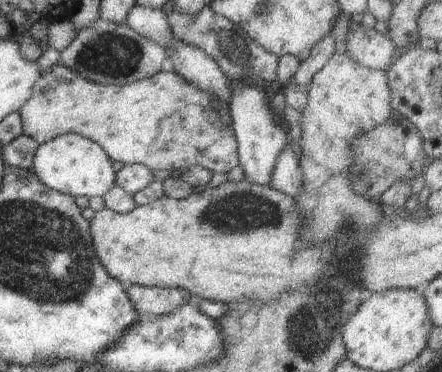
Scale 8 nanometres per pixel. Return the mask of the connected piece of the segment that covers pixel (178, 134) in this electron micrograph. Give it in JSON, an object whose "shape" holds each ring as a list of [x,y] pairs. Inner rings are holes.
{"shape":[[[58,63],[46,69],[46,71],[40,75],[40,78],[38,78],[37,83],[34,85],[30,98],[21,106],[19,113],[21,116],[23,134],[35,138],[39,143],[45,143],[62,134],[78,133],[79,135],[96,141],[99,146],[107,152],[107,155],[112,161],[118,160],[118,162],[122,162],[124,165],[143,164],[152,172],[154,170],[168,170],[168,172],[172,170],[184,171],[190,167],[198,166],[204,167],[213,173],[227,173],[239,165],[237,138],[235,137],[233,126],[231,125],[231,113],[227,109],[225,102],[222,99],[217,99],[204,89],[199,89],[195,84],[187,81],[182,75],[174,73],[170,68],[158,71],[156,74],[150,76],[150,78],[145,78],[133,82],[132,84],[118,86],[103,85],[86,80],[78,73],[71,71],[67,66]]]}

